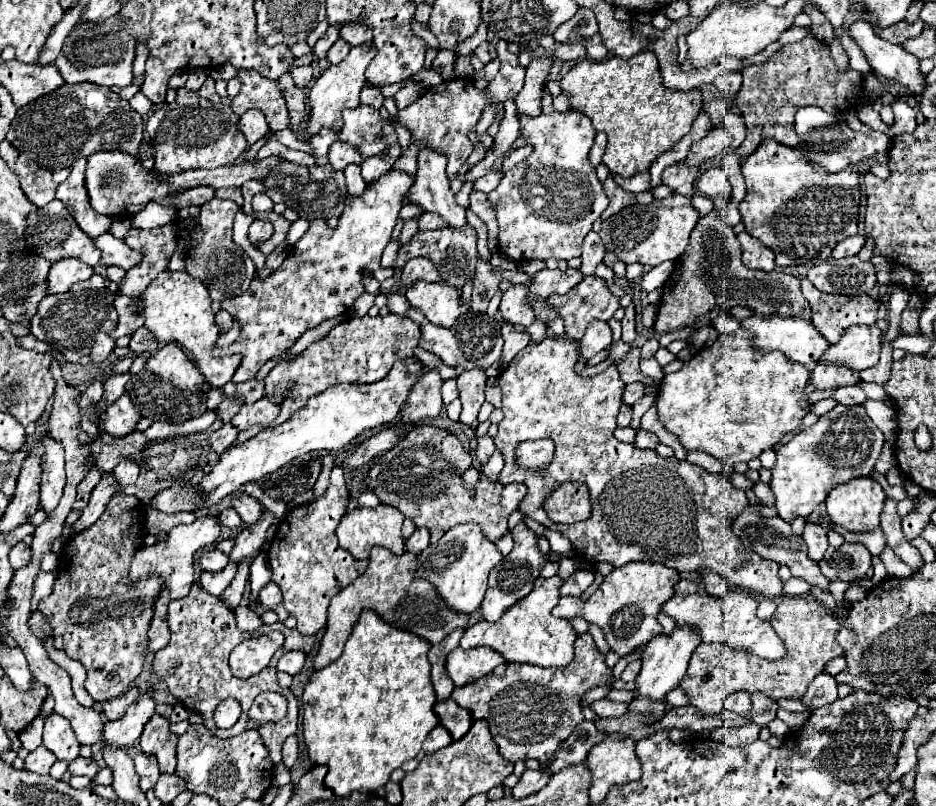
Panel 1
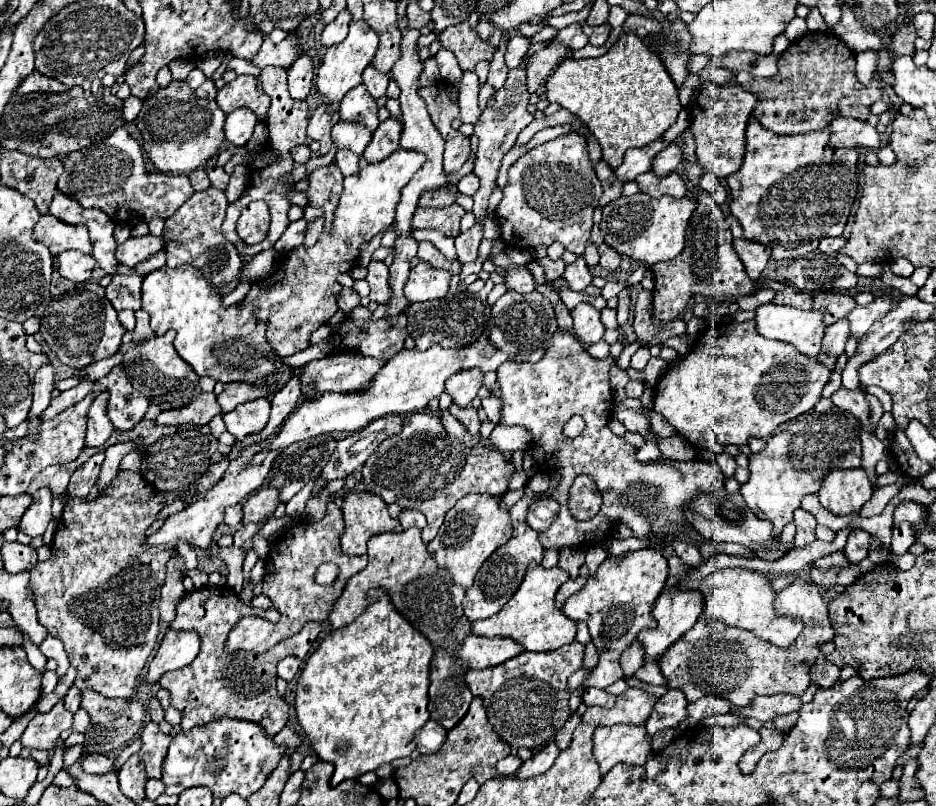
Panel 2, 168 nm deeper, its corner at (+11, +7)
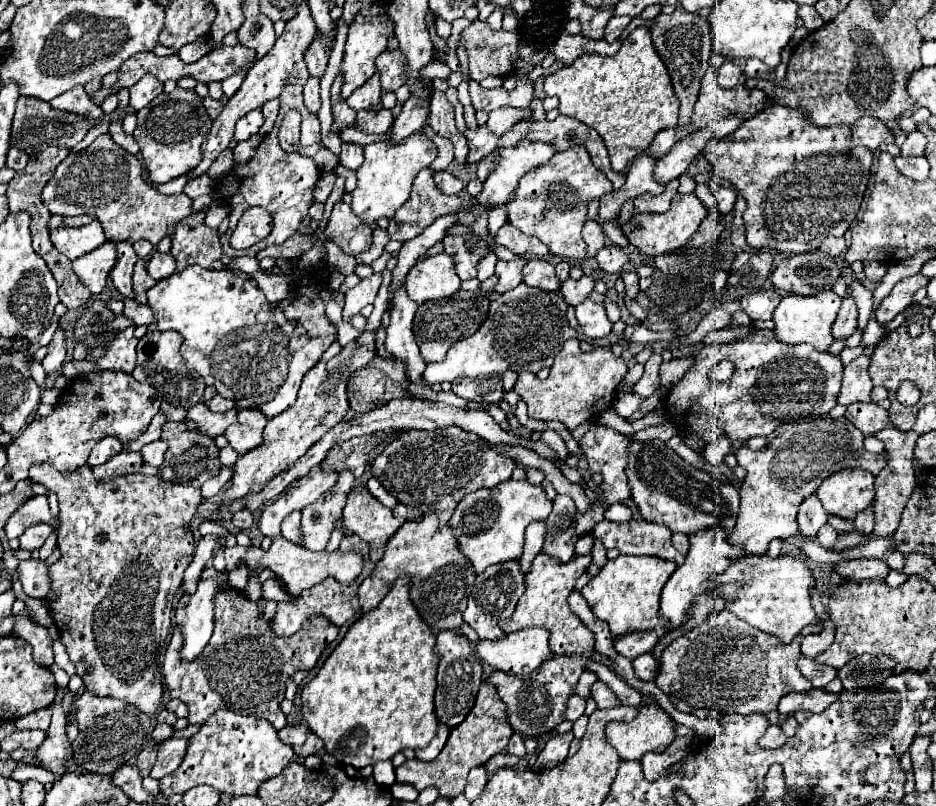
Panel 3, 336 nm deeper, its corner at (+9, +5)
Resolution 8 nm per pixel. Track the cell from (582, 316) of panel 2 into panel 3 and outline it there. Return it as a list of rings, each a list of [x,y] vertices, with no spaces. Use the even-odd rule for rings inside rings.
[[[585,299],[581,305],[575,307],[575,315],[579,321],[581,331],[587,339],[603,339],[611,333],[611,321],[605,315],[605,307],[593,303],[591,299]]]

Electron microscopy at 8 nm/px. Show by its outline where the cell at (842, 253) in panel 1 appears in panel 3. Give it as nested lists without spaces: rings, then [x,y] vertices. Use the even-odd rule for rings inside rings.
[[[827,237],[825,241],[823,241],[823,245],[821,245],[821,251],[823,253],[827,253],[829,257],[837,257],[837,255],[841,255],[843,251],[845,251],[845,239],[843,237]]]

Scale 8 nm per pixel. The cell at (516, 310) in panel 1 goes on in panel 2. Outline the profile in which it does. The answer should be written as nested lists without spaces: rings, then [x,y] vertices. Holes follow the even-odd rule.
[[[513,265],[505,275],[505,285],[507,285],[507,289],[519,291],[519,293],[531,293],[537,287],[537,283],[533,279],[533,273],[525,265],[523,267]]]

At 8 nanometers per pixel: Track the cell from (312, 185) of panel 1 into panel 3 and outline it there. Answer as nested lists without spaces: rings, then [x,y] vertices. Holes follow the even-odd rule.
[[[339,201],[333,205],[324,233],[327,239],[341,247],[341,251],[347,255],[357,255],[371,245],[371,231],[371,227],[361,227],[357,217],[349,213],[349,203]]]

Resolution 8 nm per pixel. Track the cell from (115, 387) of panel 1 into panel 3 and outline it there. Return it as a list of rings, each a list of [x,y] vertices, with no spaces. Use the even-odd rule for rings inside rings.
[[[107,435],[107,437],[103,437],[103,439],[99,439],[99,441],[95,443],[95,447],[91,449],[91,455],[89,455],[89,461],[87,461],[87,463],[89,463],[89,465],[101,465],[101,463],[105,463],[109,457],[121,453],[121,449],[123,449],[123,443],[121,443],[117,437]]]

